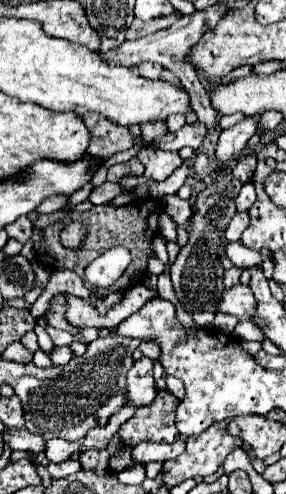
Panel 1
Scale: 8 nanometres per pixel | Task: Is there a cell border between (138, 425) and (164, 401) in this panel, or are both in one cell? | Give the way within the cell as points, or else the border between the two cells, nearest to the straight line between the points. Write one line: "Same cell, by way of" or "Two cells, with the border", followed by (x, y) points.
Same cell, by way of (157, 417)

